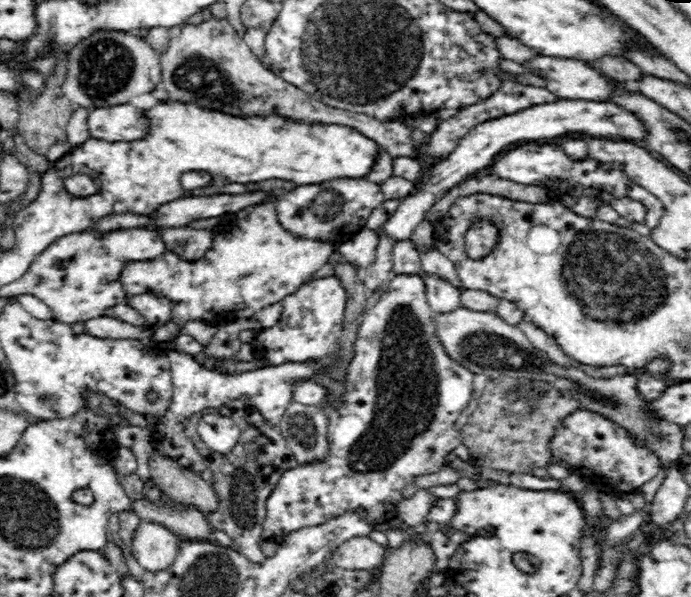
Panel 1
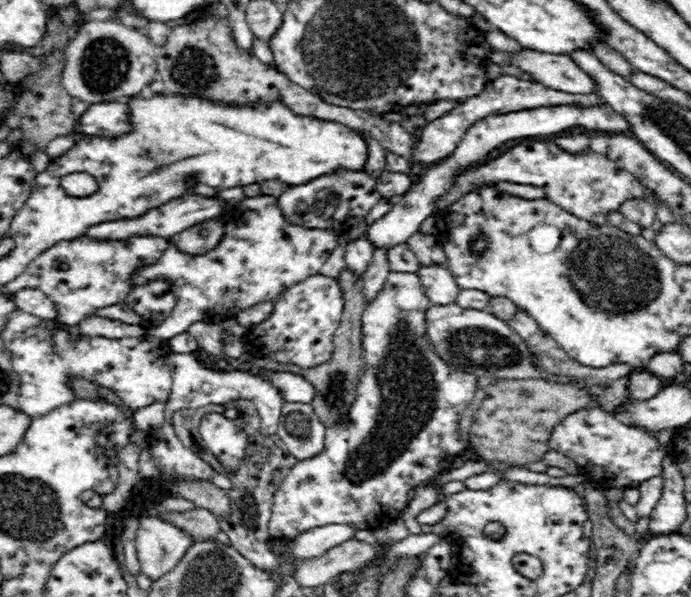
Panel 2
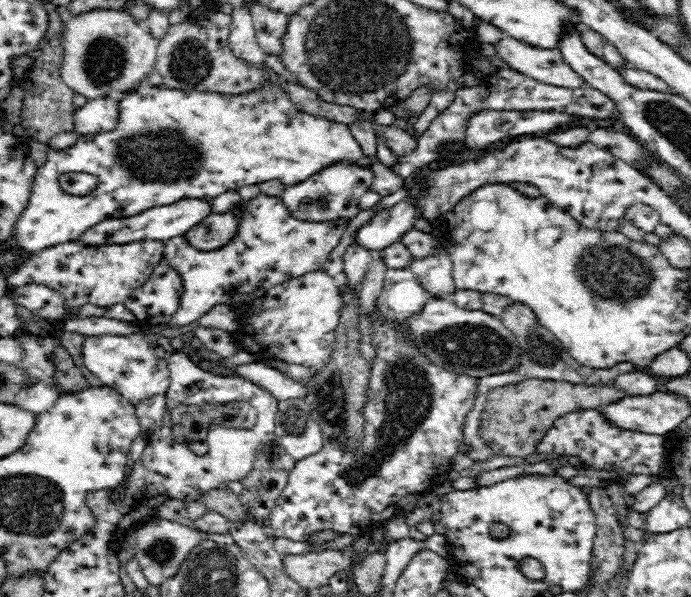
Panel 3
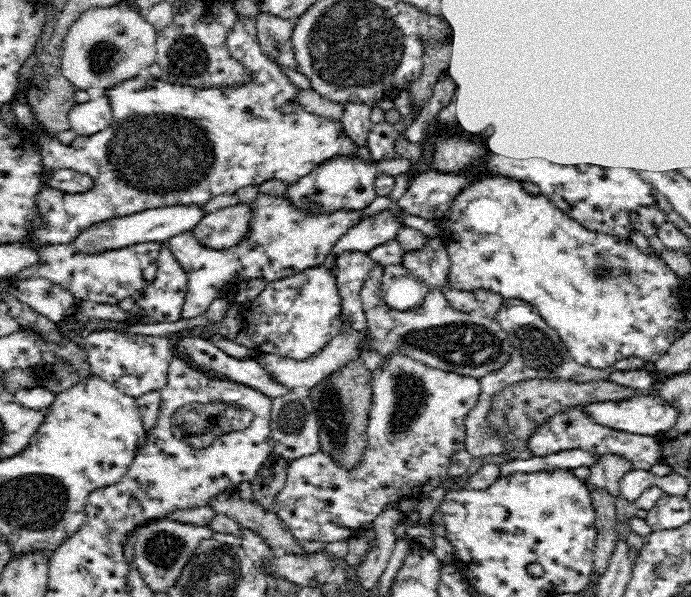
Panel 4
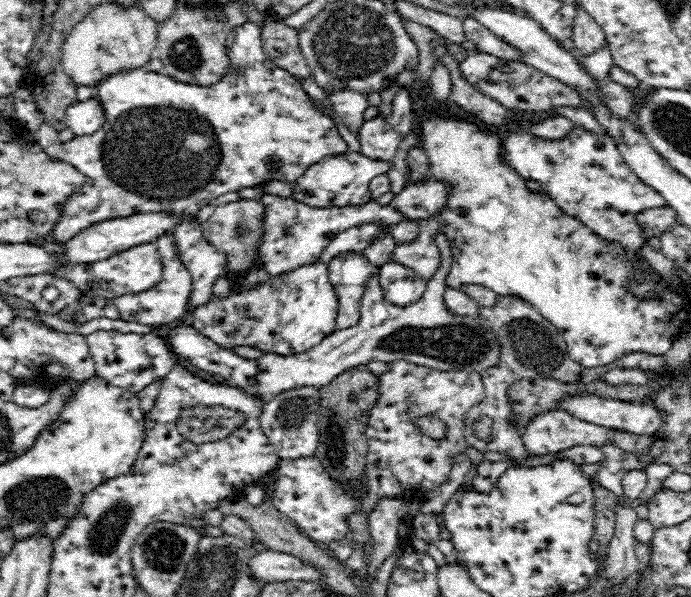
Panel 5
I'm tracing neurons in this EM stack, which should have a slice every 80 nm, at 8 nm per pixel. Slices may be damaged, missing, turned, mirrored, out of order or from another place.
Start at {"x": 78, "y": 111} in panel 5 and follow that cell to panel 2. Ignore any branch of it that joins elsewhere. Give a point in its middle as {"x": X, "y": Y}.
{"x": 112, "y": 119}

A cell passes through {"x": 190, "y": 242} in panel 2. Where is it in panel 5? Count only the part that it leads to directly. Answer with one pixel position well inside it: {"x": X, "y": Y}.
{"x": 235, "y": 229}

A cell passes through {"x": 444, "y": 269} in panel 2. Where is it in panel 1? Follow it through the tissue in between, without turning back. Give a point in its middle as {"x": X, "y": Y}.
{"x": 443, "y": 299}

